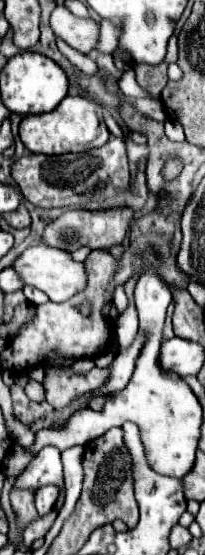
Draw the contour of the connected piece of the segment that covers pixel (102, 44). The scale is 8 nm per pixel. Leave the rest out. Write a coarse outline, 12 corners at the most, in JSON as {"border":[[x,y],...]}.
{"border":[[101,20],[97,50],[113,52],[121,36],[119,24]]}

